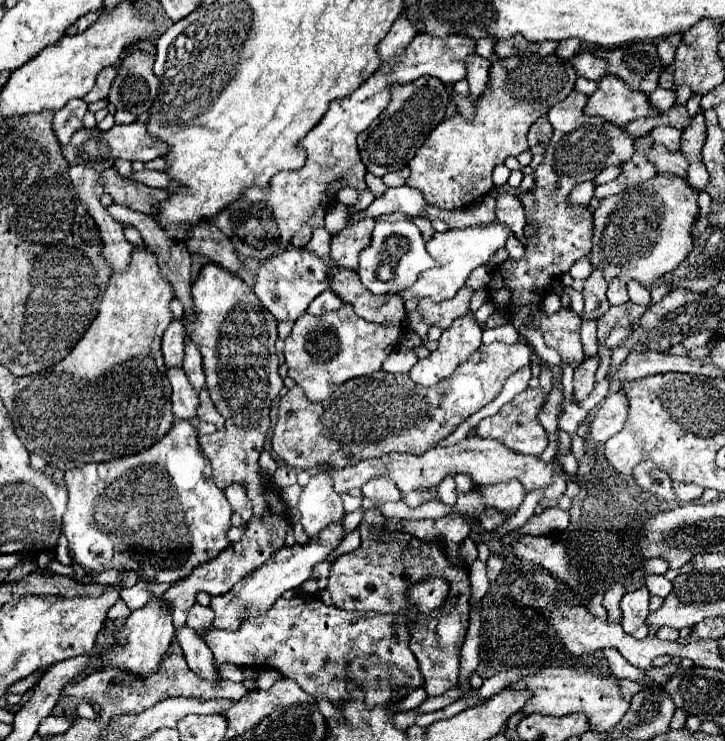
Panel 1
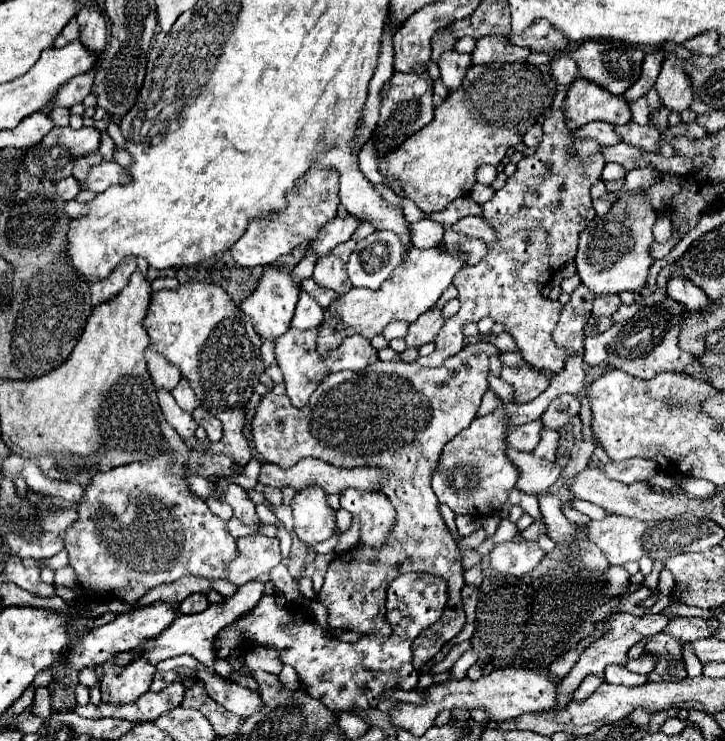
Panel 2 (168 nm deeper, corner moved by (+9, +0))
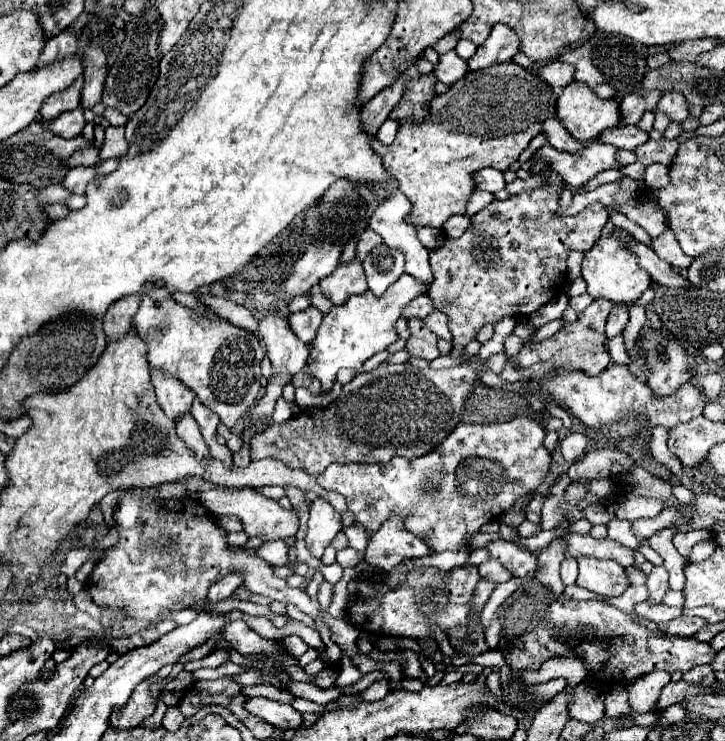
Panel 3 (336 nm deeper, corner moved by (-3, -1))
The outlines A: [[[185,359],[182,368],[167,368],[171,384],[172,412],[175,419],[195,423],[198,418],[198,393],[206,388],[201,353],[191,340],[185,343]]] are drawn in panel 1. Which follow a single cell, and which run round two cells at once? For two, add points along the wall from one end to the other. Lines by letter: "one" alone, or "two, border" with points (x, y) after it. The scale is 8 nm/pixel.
A: two, border (182, 367), (188, 382), (197, 393)

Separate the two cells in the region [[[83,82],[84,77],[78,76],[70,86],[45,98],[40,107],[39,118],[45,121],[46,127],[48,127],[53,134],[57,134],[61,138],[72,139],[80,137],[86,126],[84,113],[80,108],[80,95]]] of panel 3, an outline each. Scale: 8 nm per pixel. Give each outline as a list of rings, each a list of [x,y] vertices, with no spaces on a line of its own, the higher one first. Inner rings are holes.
[[[78,76],[70,86],[45,98],[40,107],[39,118],[50,123],[54,119],[59,118],[60,114],[80,108],[80,95],[83,82],[84,77]]]
[[[78,108],[60,114],[59,118],[54,119],[53,122],[45,121],[45,124],[53,134],[57,134],[61,138],[72,139],[81,136],[86,126],[86,120],[83,110]]]

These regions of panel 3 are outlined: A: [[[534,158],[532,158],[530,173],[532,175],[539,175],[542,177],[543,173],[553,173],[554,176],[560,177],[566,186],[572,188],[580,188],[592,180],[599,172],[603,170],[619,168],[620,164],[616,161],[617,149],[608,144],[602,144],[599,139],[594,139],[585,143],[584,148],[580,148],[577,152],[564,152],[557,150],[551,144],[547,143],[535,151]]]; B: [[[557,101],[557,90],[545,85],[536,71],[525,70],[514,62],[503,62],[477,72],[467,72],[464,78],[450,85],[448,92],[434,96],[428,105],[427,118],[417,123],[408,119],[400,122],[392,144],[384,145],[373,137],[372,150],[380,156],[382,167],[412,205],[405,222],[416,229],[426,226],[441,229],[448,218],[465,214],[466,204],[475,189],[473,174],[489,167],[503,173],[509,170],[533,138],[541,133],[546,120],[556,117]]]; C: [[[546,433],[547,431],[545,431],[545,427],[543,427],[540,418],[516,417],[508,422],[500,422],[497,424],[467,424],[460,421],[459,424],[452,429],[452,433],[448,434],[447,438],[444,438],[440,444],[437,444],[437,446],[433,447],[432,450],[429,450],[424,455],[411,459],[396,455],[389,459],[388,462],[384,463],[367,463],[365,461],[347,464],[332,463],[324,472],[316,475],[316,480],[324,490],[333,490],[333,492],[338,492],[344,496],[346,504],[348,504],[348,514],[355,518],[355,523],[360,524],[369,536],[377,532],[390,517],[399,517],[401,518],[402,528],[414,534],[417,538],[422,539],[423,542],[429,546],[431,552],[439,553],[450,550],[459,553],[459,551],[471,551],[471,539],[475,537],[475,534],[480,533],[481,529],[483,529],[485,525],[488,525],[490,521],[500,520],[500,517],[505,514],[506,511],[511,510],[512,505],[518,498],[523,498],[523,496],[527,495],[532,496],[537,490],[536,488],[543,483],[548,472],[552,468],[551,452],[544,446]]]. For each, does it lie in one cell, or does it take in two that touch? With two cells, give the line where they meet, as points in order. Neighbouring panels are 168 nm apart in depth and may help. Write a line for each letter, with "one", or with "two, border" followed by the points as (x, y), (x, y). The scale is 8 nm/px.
A: one
B: one
C: one

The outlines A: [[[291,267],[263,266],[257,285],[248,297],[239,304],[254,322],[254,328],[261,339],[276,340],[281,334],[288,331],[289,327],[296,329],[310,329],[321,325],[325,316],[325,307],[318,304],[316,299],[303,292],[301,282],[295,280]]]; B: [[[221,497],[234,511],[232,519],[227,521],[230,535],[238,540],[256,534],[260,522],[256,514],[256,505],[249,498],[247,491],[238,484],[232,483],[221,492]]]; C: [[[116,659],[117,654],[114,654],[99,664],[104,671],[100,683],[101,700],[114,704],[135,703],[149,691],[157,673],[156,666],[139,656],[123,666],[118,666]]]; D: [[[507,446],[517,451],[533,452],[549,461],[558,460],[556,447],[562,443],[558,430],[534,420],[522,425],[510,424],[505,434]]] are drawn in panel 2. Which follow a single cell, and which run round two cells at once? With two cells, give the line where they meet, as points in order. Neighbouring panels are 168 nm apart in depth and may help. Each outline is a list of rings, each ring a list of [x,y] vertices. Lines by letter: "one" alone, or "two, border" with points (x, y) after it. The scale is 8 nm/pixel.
A: two, border (302, 291), (295, 305), (290, 322), (291, 325)
B: two, border (233, 517), (235, 516), (246, 524), (256, 523), (258, 525)
C: one
D: two, border (541, 424), (539, 440), (533, 452)

